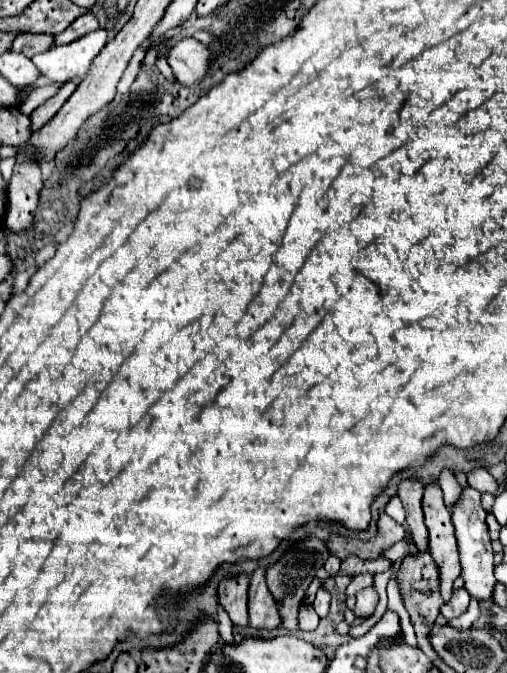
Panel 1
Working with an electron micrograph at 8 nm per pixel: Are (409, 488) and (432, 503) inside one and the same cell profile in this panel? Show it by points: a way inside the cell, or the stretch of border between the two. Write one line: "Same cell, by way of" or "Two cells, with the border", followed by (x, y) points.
Two cells, with the border (425, 484), (422, 499), (422, 509), (424, 514), (424, 521), (426, 527), (428, 528), (428, 549)

